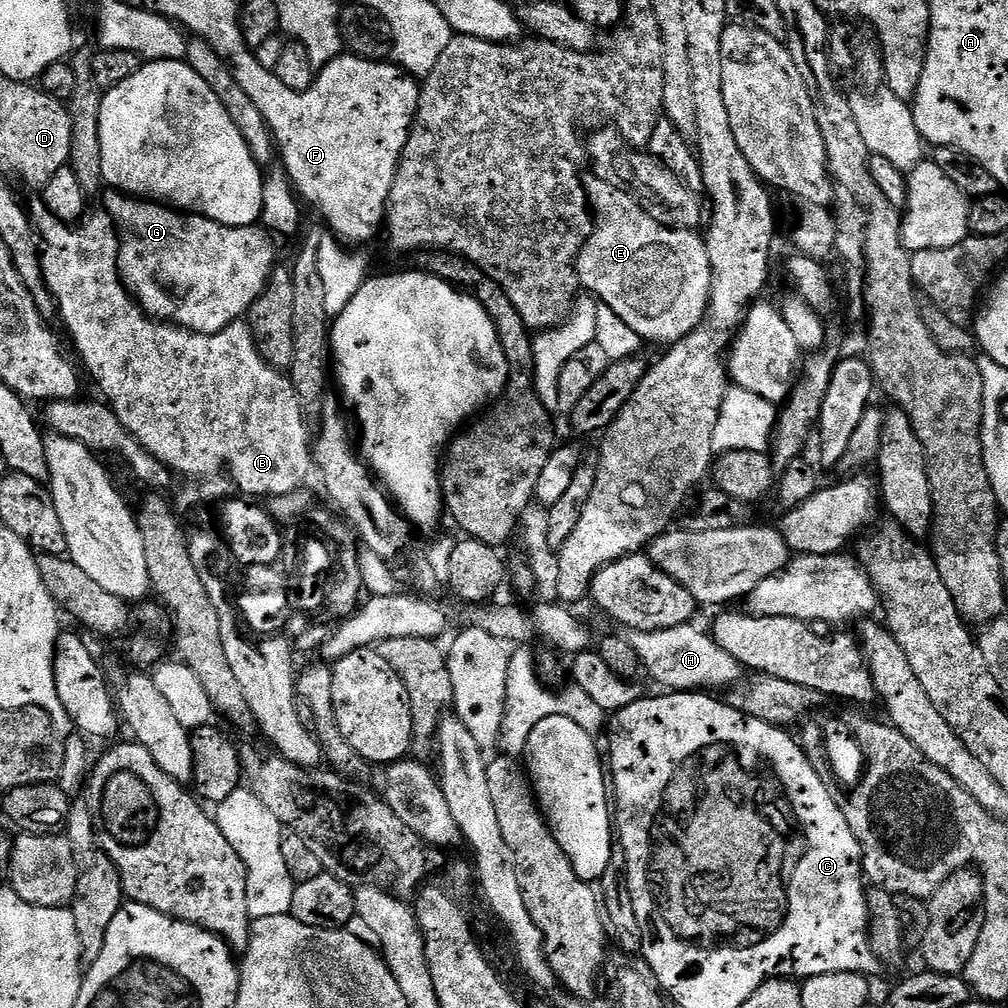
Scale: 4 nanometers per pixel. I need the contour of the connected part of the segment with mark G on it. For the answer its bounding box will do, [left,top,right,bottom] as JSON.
[103,190,277,334]

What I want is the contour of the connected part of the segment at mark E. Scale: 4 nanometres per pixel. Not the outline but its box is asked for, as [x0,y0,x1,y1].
[576,176,712,346]

